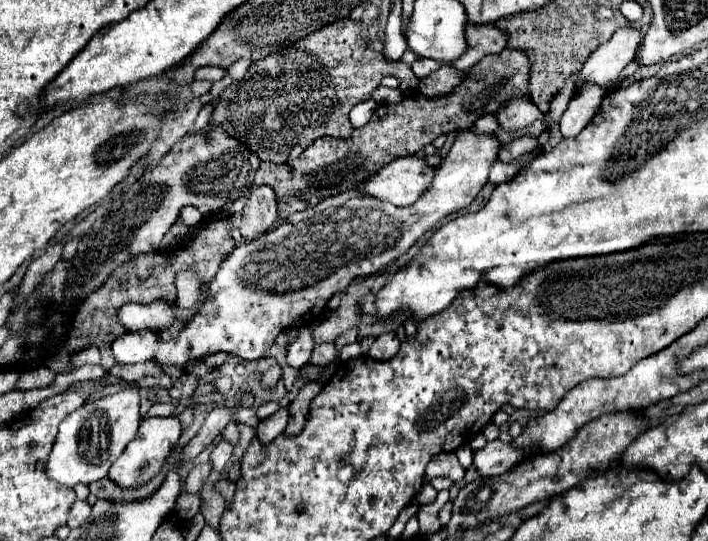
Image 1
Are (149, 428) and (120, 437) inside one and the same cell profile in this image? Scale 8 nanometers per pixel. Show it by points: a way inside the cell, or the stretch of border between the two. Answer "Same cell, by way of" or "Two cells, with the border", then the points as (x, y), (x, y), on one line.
Two cells, with the border (107, 476), (110, 467), (114, 464), (114, 461), (116, 461), (116, 459), (120, 457), (120, 455), (126, 450), (126, 447), (136, 438), (142, 419)

